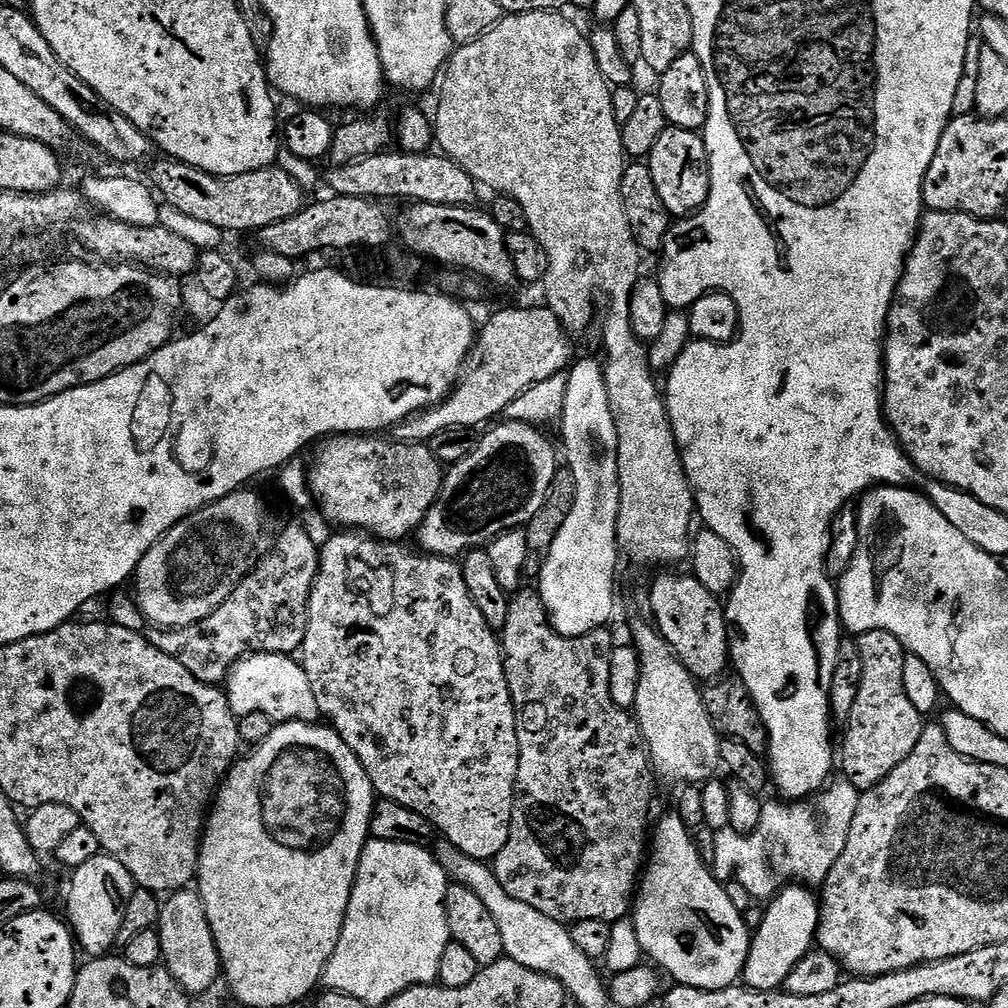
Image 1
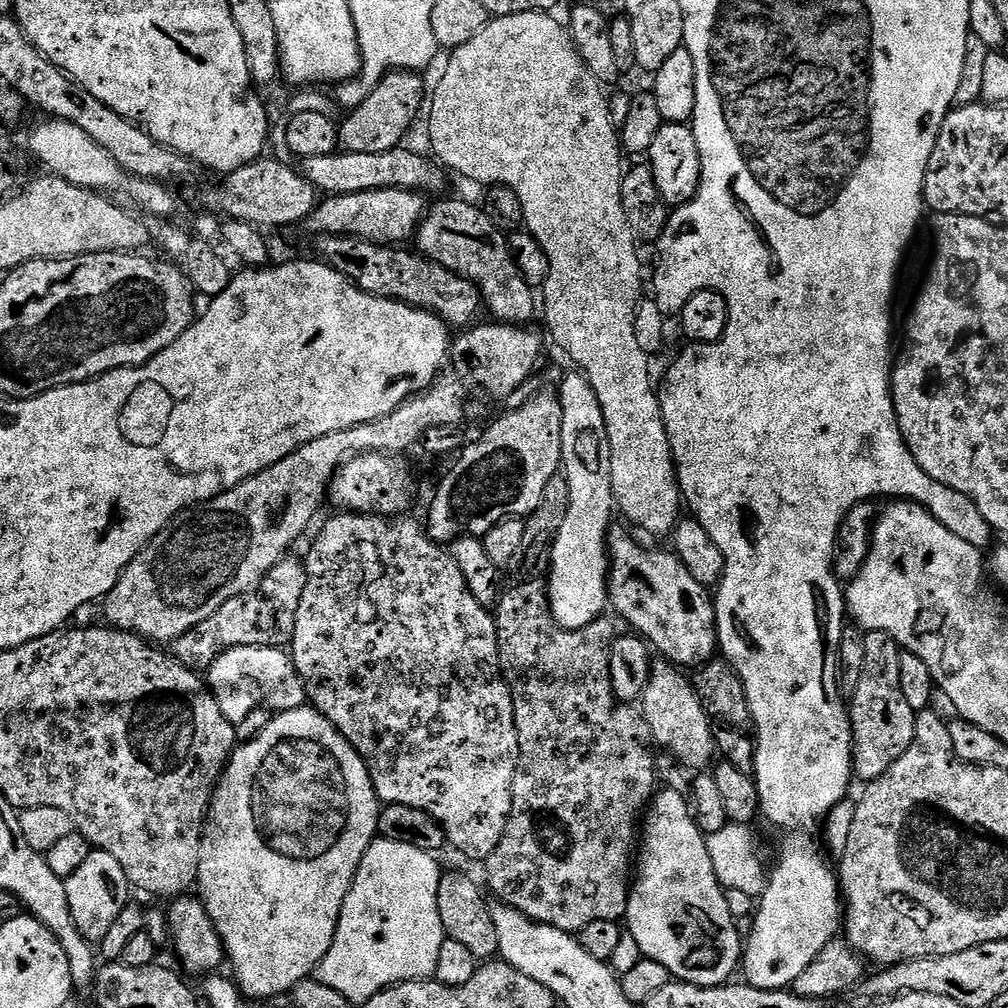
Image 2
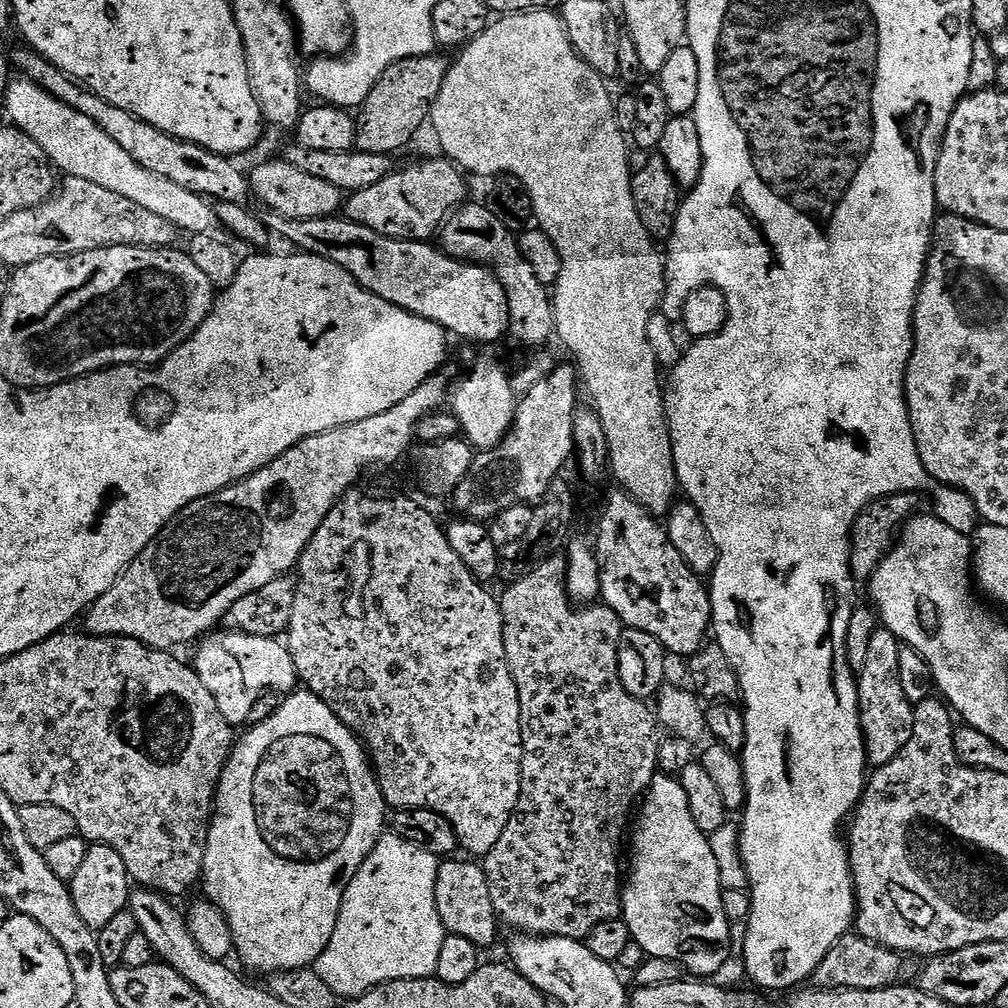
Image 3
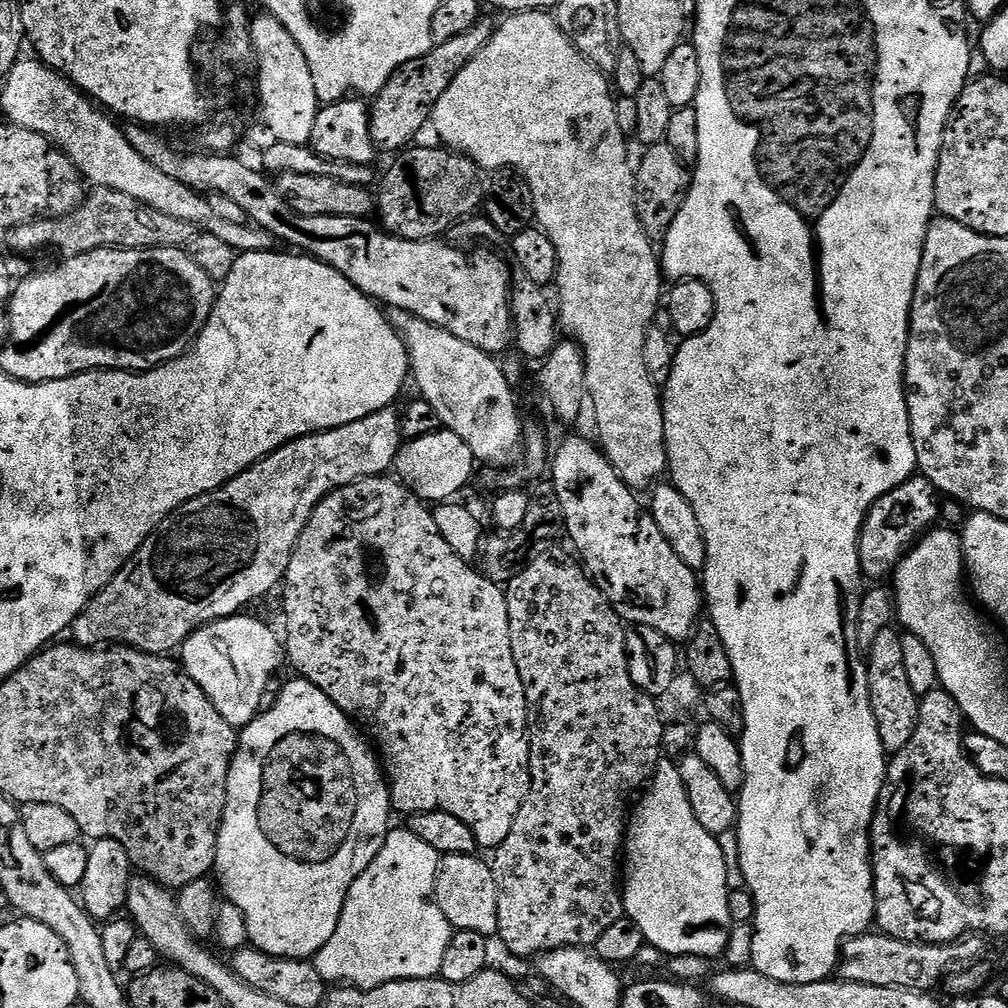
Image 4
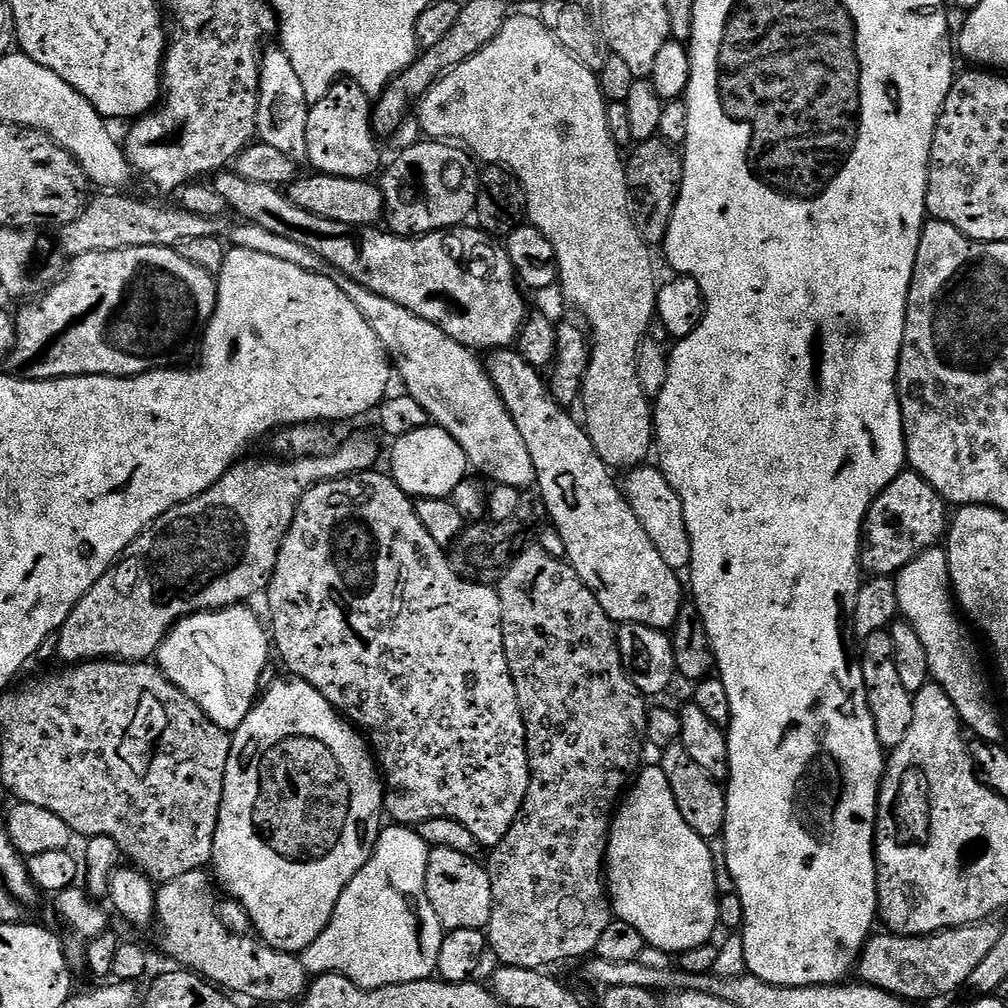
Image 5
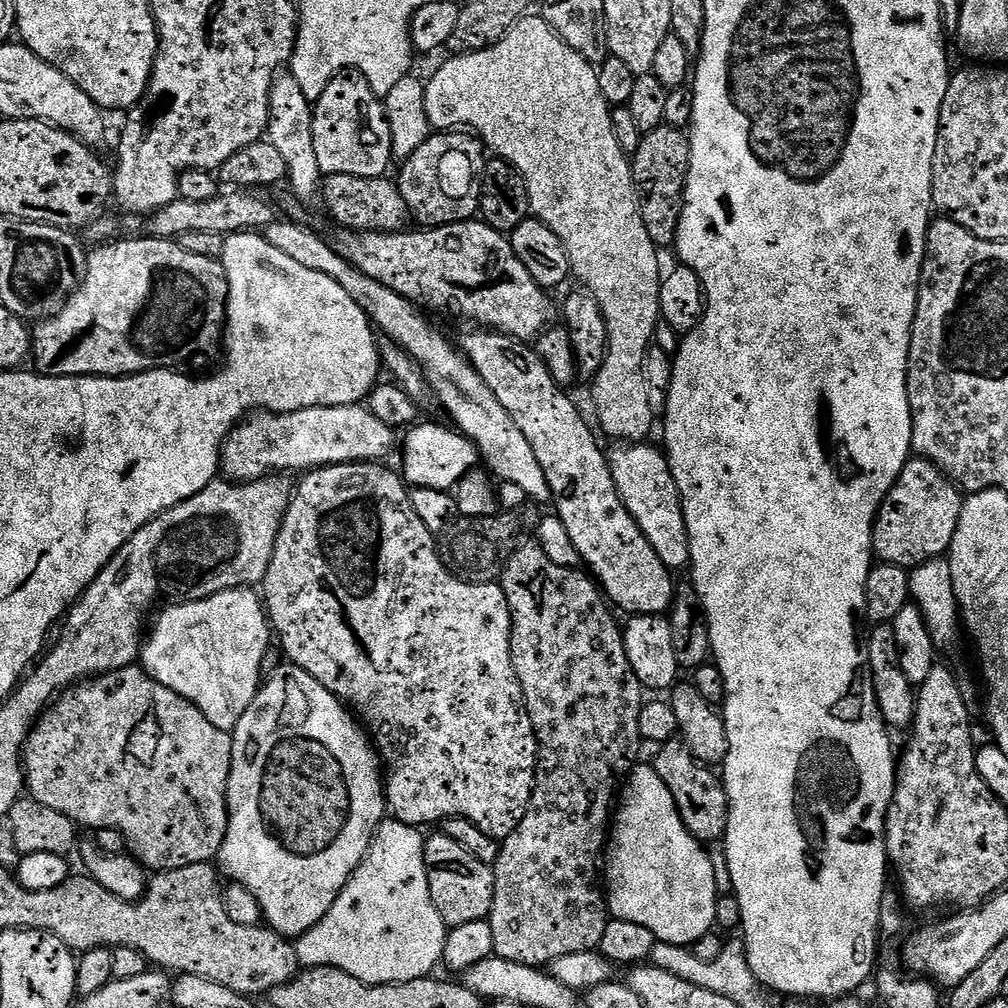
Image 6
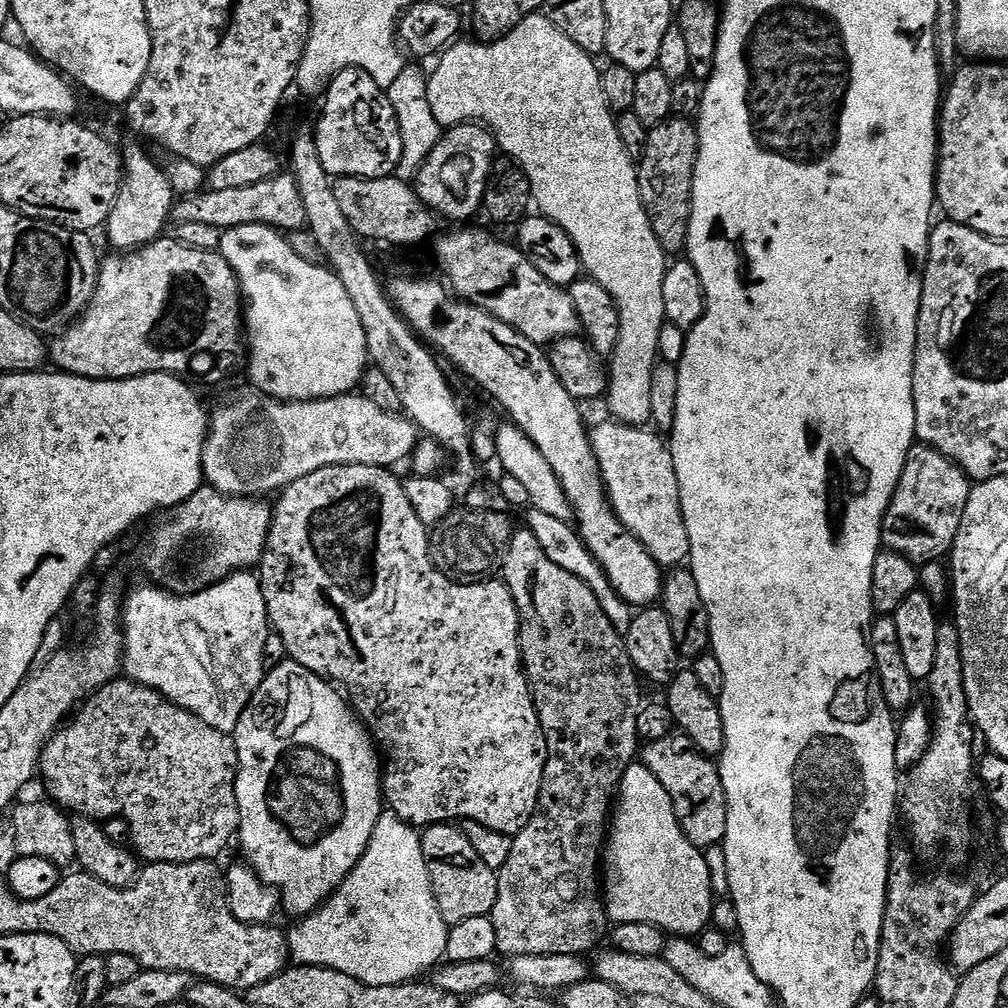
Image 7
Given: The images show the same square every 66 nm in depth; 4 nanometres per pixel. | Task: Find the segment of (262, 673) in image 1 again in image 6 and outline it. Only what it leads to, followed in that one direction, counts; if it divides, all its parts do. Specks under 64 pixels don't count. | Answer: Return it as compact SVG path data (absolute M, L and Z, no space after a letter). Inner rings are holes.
M235 588L198 602L168 606L163 611L156 625L153 628L151 625L150 635L142 644L144 671L162 686L174 690L174 694L196 704L198 710L218 726L218 730L231 732L242 714L246 714L250 702L254 702L262 683L260 671L268 652L270 621L261 593L252 588Z

